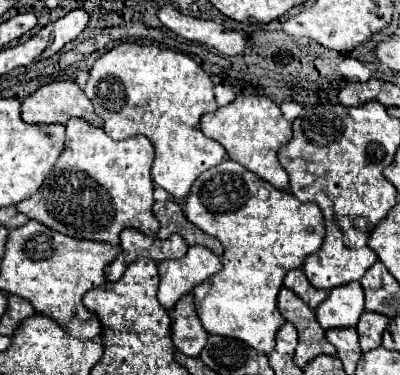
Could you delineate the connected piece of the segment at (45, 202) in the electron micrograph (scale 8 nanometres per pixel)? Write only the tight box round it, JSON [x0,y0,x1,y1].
[16,117,160,245]

